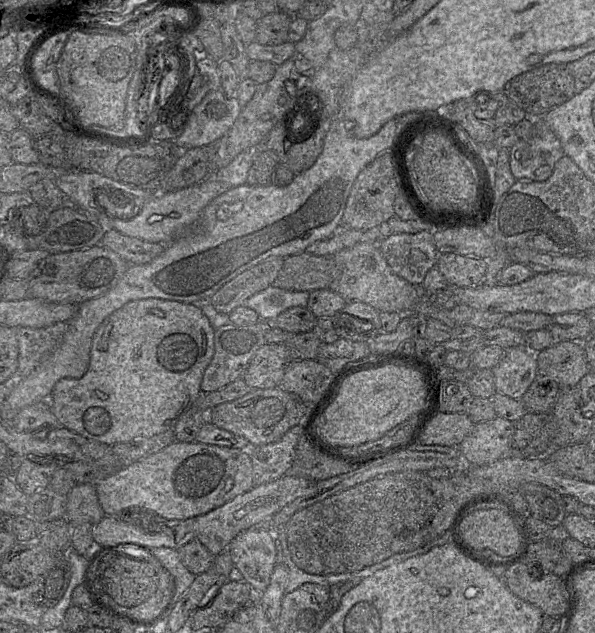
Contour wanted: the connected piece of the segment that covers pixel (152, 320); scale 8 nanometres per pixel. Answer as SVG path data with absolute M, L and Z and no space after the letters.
M157 298L131 301L114 311L97 328L92 338L90 361L86 373L80 378L63 378L54 385L49 399L51 411L57 418L60 426L89 440L109 446L149 438L168 429L173 429L179 417L194 406L200 393L204 371L209 366L214 355L214 332L215 329L212 327L207 316L195 304Z

